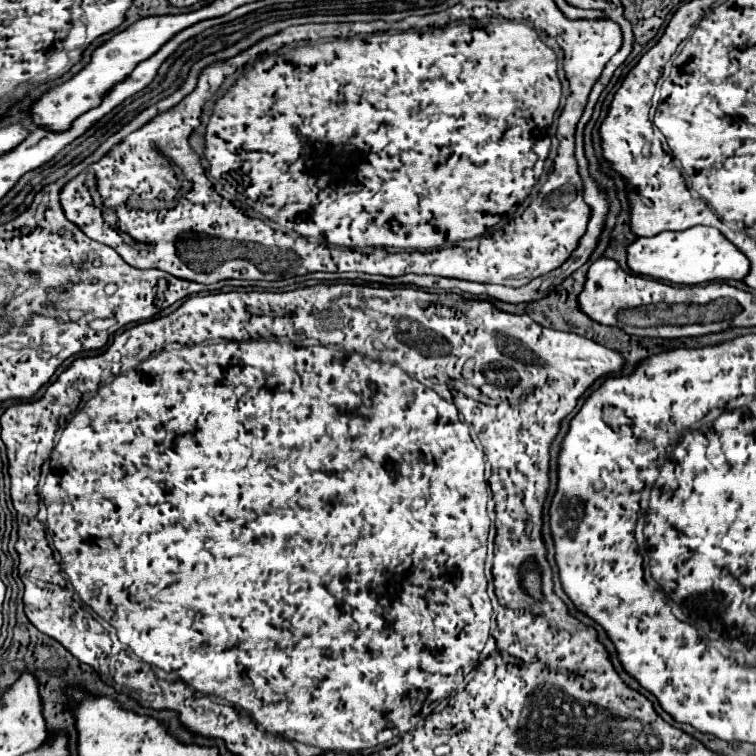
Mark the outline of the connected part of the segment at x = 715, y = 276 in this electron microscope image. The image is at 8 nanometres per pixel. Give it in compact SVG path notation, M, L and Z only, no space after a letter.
M694 226L684 232L662 232L654 238L636 238L636 242L628 246L628 266L640 276L682 286L712 280L742 280L750 272L750 260L728 242L720 230L708 226Z

